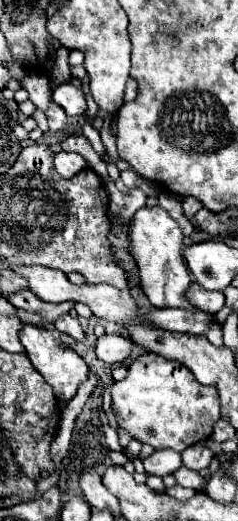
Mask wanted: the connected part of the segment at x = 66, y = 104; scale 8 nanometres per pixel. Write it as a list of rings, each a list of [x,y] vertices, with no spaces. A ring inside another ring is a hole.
[[[71,83],[59,85],[53,89],[53,101],[65,109],[67,115],[83,115],[87,111],[85,97],[79,95],[79,89],[75,89]]]

